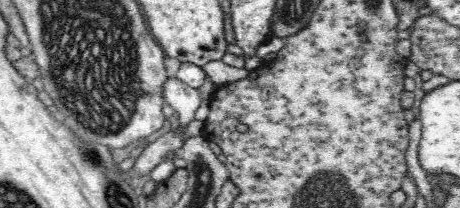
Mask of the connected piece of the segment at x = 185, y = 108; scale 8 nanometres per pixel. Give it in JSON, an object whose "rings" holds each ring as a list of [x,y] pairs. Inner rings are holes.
{"rings":[[[176,76],[168,77],[163,84],[164,103],[179,113],[179,126],[186,127],[194,120],[195,111],[201,105],[199,89],[189,87]]]}

